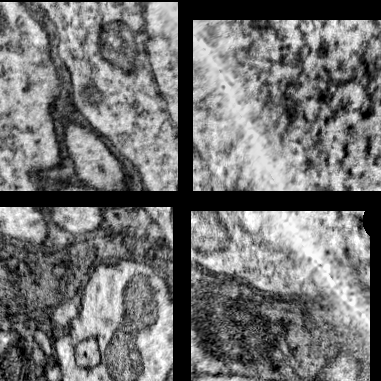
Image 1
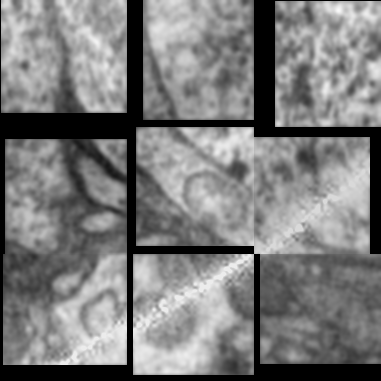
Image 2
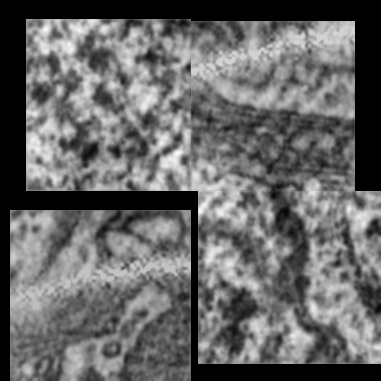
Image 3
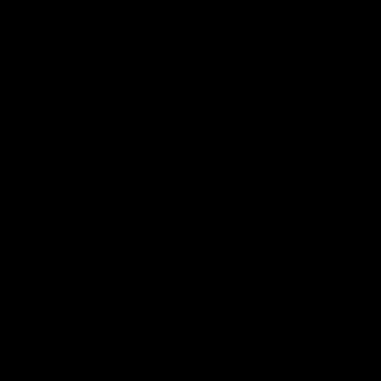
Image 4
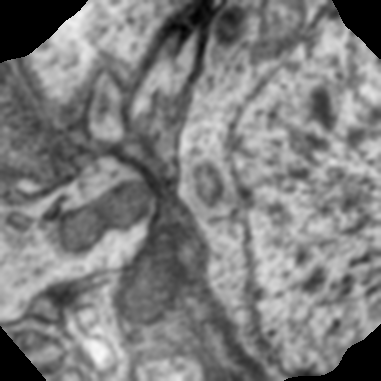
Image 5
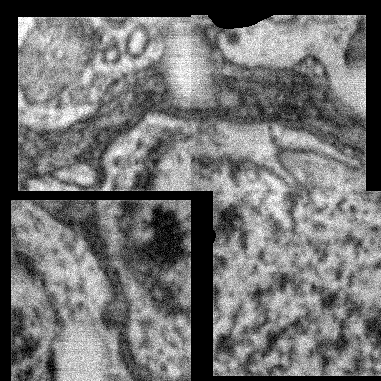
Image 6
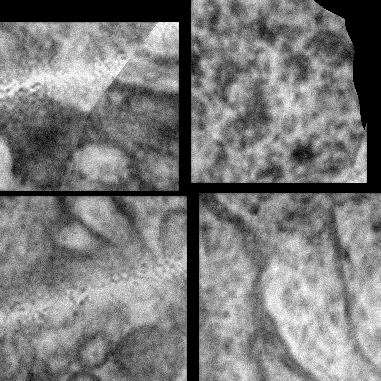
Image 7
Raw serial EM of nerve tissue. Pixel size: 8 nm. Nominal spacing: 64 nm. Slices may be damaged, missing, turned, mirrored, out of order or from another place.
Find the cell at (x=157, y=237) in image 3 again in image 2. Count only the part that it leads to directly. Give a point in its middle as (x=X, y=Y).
(x=109, y=191)

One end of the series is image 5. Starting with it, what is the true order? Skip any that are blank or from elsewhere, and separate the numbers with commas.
5, 1, 2, 7, 6, 3

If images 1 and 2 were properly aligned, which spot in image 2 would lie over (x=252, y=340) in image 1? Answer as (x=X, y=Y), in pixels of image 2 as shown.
(x=271, y=291)

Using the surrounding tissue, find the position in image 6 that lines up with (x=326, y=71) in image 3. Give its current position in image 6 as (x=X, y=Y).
(x=214, y=156)

